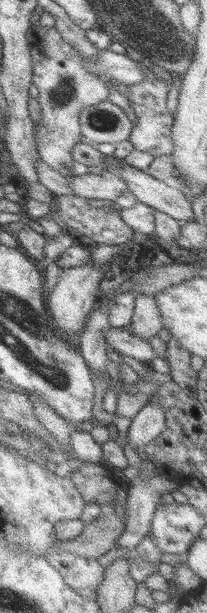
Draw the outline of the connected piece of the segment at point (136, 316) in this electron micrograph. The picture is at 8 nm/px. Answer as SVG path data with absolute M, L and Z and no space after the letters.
M142 294L134 295L133 316L130 319L129 329L131 333L139 339L147 340L161 331L163 324L157 311L154 297Z

